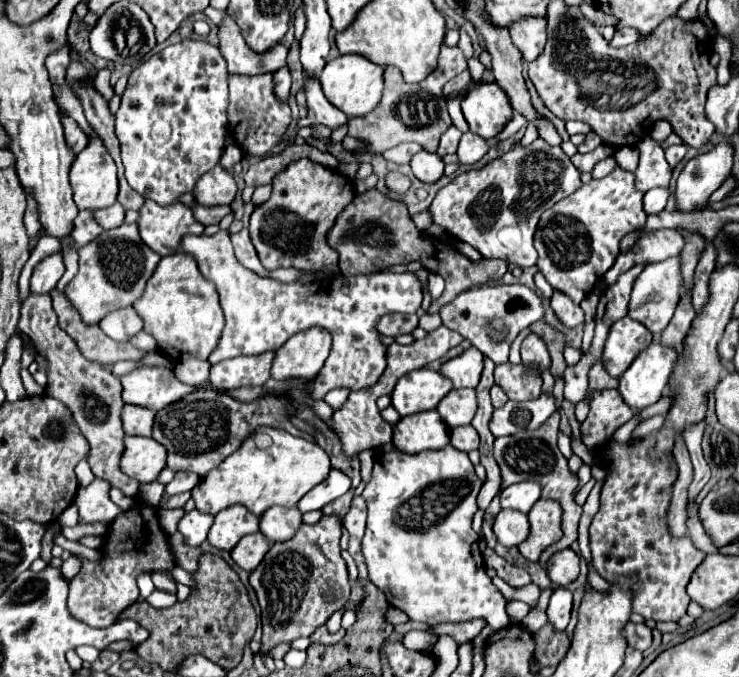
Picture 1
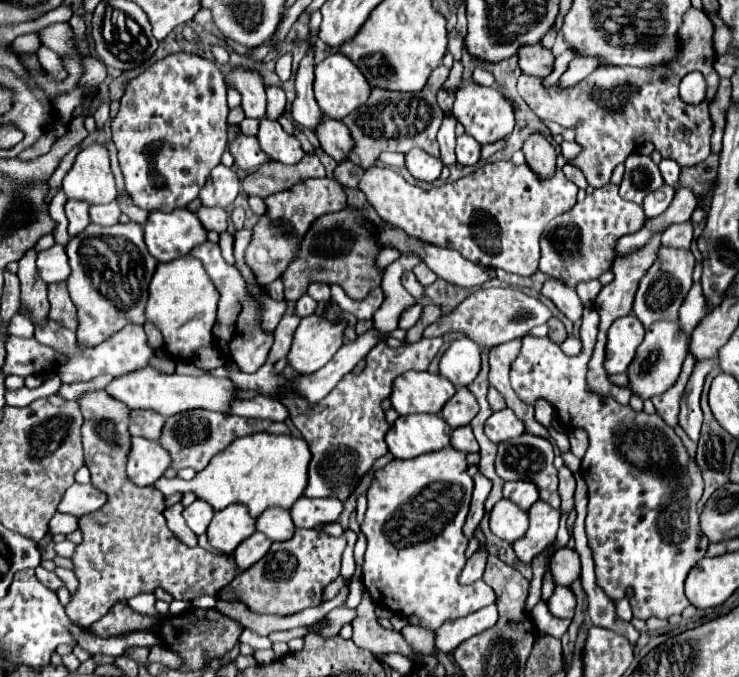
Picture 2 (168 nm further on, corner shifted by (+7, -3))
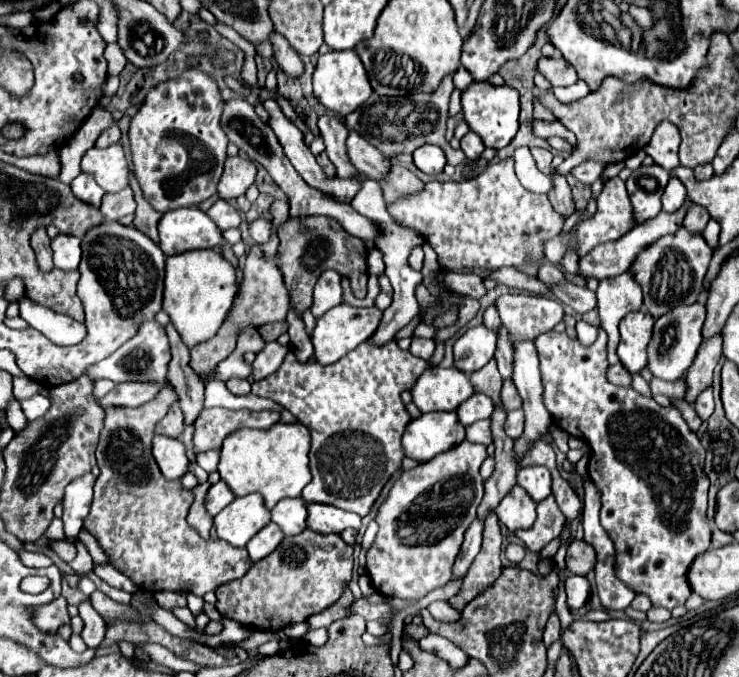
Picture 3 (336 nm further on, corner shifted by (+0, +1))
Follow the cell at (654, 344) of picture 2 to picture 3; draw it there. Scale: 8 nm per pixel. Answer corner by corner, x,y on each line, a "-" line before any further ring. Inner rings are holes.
694,303
694,305
676,307
668,311
668,315
662,315
656,319
654,335
648,345
648,365
646,365
654,377
664,379
664,381
678,381
684,375
684,371
692,365
698,345
702,343
700,331
702,331
704,317
706,317
704,305

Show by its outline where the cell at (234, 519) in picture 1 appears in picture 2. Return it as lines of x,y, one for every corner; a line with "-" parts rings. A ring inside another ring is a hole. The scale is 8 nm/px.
235,503
215,513
213,521
209,523
207,537
217,551
231,555
237,549
237,545
243,539
251,537
255,531
257,531
255,517
249,515
247,507
241,507
241,503

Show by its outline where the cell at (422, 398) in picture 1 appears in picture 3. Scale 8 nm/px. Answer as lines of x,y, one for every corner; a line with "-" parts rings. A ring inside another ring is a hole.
434,367
424,371
410,389
414,405
422,413
430,411
456,411
456,407
466,401
474,389
468,377
456,367

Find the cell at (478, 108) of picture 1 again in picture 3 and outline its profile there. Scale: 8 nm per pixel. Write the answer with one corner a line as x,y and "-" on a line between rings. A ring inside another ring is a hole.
472,81
462,91
462,113
468,127
478,133
486,147
502,149
510,145
514,135
518,133
518,113
520,113
520,99
518,91
508,85
492,85
488,81

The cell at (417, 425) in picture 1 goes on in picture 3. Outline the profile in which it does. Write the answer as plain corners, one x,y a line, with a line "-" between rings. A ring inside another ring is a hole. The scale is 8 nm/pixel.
422,413
406,425
402,449
406,457
422,463
462,443
464,437
464,425
458,421
456,413

